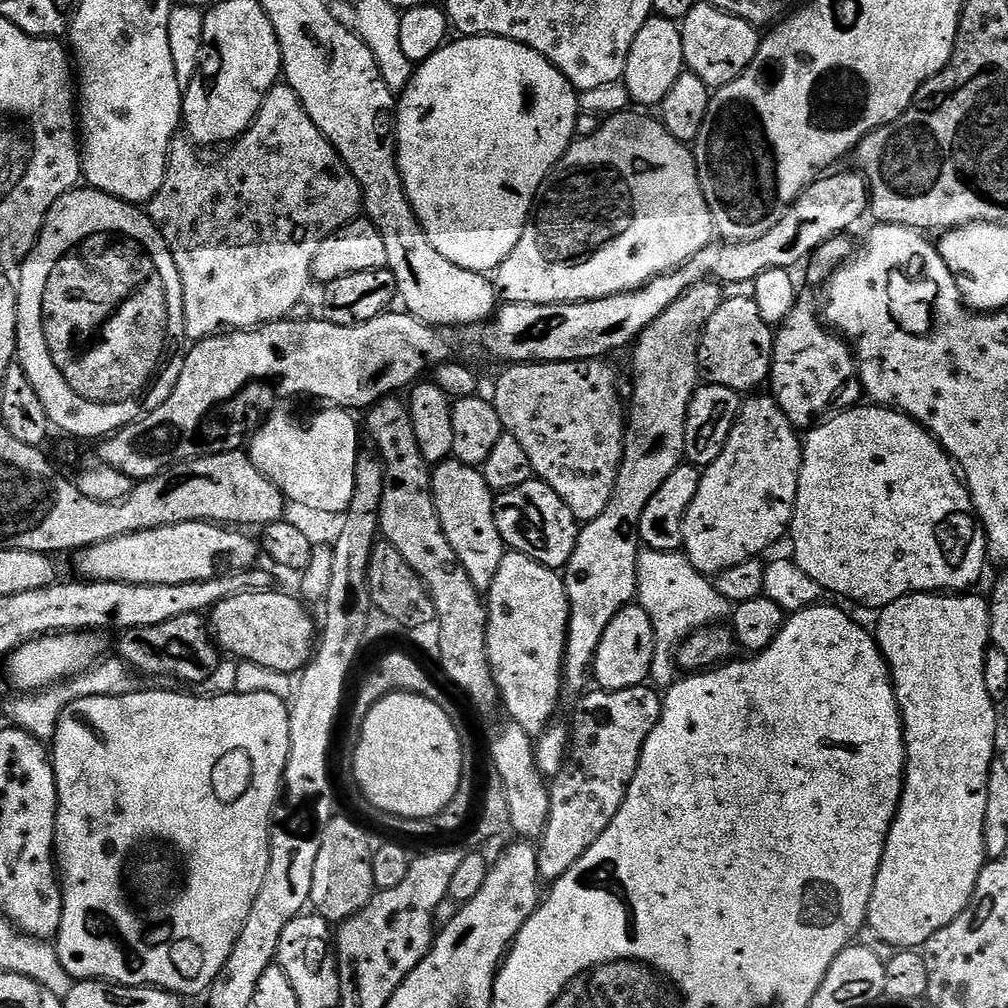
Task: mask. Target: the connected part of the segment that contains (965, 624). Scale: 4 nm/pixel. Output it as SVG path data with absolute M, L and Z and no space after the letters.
M911 592L909 596L898 598L890 606L879 609L880 621L874 627L876 645L884 660L888 663L888 671L892 674L892 685L896 688L896 697L900 713L904 719L904 736L908 746L908 764L904 767L904 789L900 795L900 805L886 840L882 862L878 866L878 878L874 882L874 894L870 894L867 927L873 934L886 942L895 950L919 949L930 937L938 934L946 926L954 922L968 909L980 872L984 869L984 823L986 822L986 798L988 797L988 779L996 756L996 708L990 690L986 690L986 658L992 644L992 623L988 600L972 594L941 594L938 592Z

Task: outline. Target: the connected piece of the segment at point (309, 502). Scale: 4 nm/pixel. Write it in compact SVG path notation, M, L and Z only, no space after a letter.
M324 406L321 412L313 414L309 420L277 417L268 424L264 432L258 432L256 443L246 449L254 466L284 495L285 501L301 504L308 512L325 512L328 516L339 517L348 511L350 498L354 498L354 466L362 455L360 432L351 411L335 406Z

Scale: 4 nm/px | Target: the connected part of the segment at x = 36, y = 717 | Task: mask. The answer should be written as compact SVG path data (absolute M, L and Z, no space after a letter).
M119 655L110 656L101 659L94 667L87 668L82 675L73 676L59 684L54 684L42 692L17 695L15 697L17 700L12 700L8 704L8 716L12 719L9 721L23 732L29 732L36 740L48 742L56 735L60 715L76 700L95 696L125 696L131 692L141 691L141 677L127 662L121 660Z

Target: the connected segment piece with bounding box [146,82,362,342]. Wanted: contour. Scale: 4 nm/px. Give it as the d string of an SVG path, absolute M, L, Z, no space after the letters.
M284 82L277 83L276 87L270 90L256 120L244 132L244 135L227 149L228 157L221 164L203 164L196 157L195 151L197 152L197 149L191 140L187 138L173 140L172 148L168 152L168 169L164 175L162 186L156 197L149 200L146 205L147 216L151 218L154 226L162 234L162 238L174 258L174 266L178 266L178 274L182 282L185 337L189 341L199 342L208 340L211 336L219 336L225 330L259 328L261 324L273 324L275 320L288 318L294 306L298 306L308 296L306 295L308 284L313 283L314 254L318 254L322 242L326 242L326 238L330 238L335 232L340 231L350 221L361 215L360 187L354 174L350 174L346 162L342 162L338 150L334 150L334 146L324 137L322 130L318 130L318 126L314 126L310 114L306 114L306 110L302 106L298 94L294 94L294 90Z

